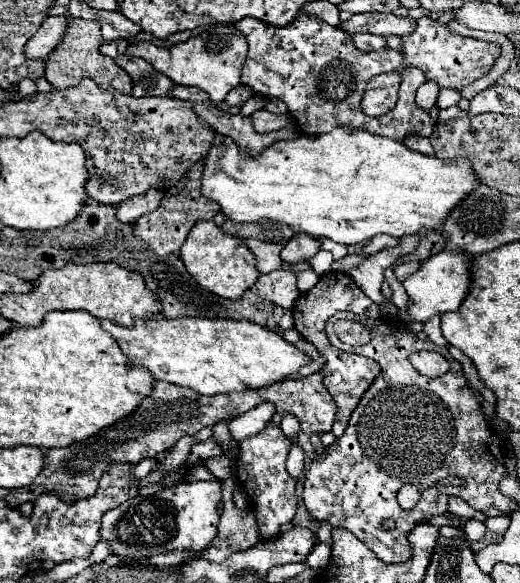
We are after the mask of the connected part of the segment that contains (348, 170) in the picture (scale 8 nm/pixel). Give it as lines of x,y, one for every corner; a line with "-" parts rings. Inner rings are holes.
333,127
329,133
321,133
319,137
301,135
291,141
277,141
257,157
247,155
237,147
237,143
233,143
233,139
225,137
223,143
209,149
203,165
201,193
219,203
221,213
227,219
239,223
271,219
293,227
297,233
329,237
343,245
363,243
379,233
403,237
419,233
419,229
433,229
443,223
447,213
479,183
467,159
441,161
437,157
411,151
389,137
379,137
365,129
351,127

